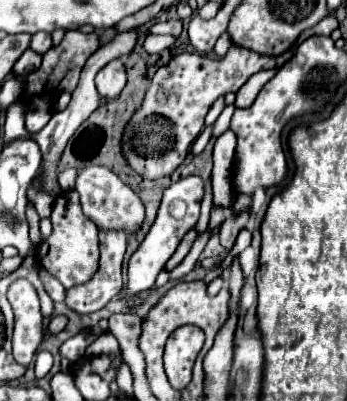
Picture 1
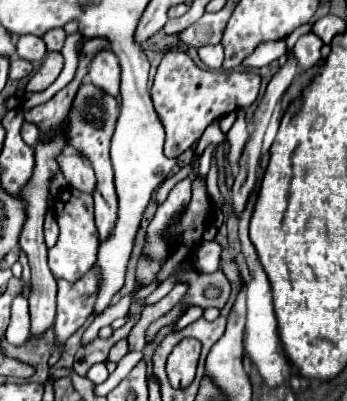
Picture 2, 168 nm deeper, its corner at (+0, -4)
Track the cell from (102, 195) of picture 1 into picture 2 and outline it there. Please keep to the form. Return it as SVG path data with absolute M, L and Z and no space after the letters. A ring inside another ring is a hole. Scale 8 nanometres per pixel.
M66 151L58 157L58 163L60 163L60 169L70 187L74 187L78 191L86 191L88 195L94 195L96 175L94 175L94 169L82 157L78 157L72 151Z

